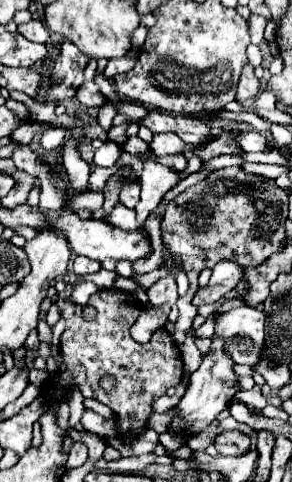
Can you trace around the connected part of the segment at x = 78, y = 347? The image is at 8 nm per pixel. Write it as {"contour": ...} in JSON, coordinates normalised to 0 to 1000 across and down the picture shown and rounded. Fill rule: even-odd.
{"contour":[[[353,600],[312,612],[312,637],[332,641],[332,658],[312,670],[284,666],[284,637],[243,620],[195,620],[188,633],[229,670],[216,695],[202,699],[202,728],[223,770],[202,770],[175,782],[175,790],[147,795],[140,811],[161,836],[202,836],[250,803],[271,803],[284,824],[318,824],[401,857],[401,886],[414,907],[455,907],[483,898],[510,861],[524,857],[517,836],[565,820],[579,803],[620,795],[627,745],[592,699],[565,683],[538,683],[510,712],[462,712],[442,695],[442,683],[476,658],[483,637],[455,612],[414,600]],[[360,774],[394,778],[401,786],[401,803],[380,815],[360,815],[339,803],[339,782]]]}

